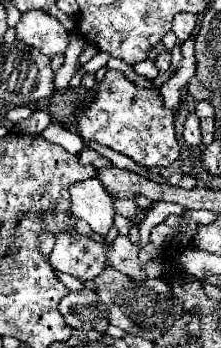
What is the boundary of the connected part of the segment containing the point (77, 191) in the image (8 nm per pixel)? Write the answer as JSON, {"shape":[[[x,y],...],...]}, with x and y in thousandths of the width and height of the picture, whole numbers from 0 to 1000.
{"shape":[[[434,509],[317,532],[317,566],[326,566],[326,618],[344,629],[398,635],[425,670],[480,675],[489,658],[516,647],[516,601],[507,572],[489,555],[471,555],[471,537]]]}

